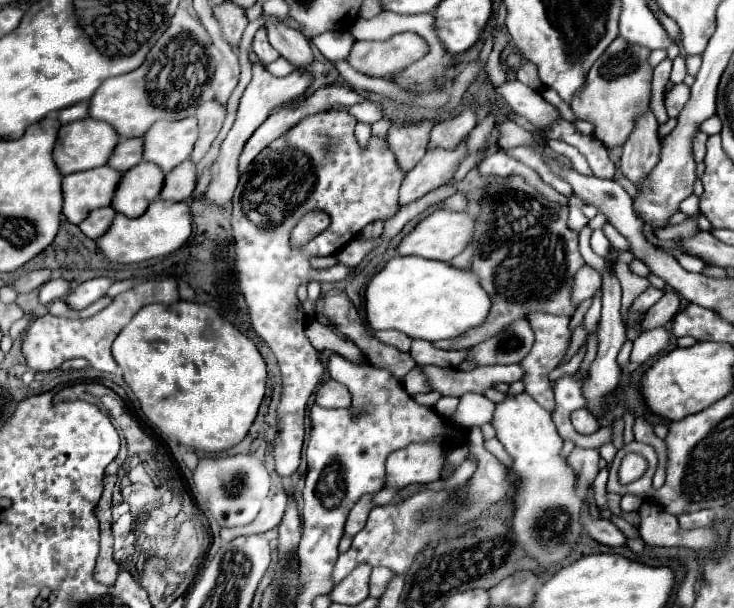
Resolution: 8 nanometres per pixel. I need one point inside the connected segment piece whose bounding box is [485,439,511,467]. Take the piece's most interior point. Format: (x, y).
(493, 446)

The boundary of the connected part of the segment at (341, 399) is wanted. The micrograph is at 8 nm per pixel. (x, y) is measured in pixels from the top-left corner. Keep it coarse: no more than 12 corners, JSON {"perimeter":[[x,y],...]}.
{"perimeter":[[327,379],[315,393],[321,407],[349,409],[347,387]]}

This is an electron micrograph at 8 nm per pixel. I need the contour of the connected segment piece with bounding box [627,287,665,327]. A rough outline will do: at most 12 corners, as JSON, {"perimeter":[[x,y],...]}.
{"perimeter":[[649,287],[631,305],[627,327],[635,325],[635,313],[653,307],[665,289]]}

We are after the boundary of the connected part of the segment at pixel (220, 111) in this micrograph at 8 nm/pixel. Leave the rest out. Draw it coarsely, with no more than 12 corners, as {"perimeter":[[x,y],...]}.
{"perimeter":[[215,101],[199,107],[199,139],[189,157],[199,161],[221,131],[225,109]]}

